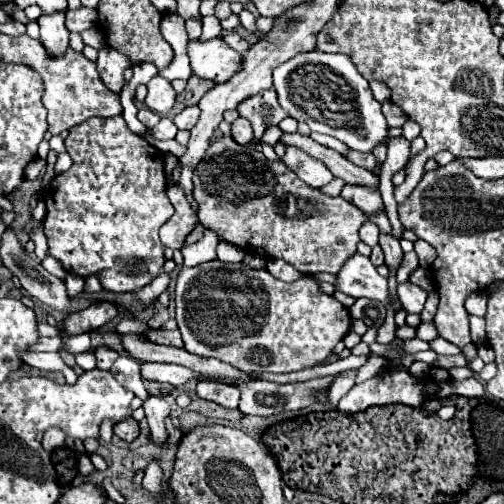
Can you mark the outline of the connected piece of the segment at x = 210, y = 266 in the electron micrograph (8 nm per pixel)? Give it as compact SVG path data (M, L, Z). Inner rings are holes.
M219 259L215 261L209 261L209 263L201 263L201 267L181 267L179 271L179 277L177 277L177 289L175 289L175 303L177 303L177 329L181 331L181 337L183 337L183 343L185 343L185 349L193 355L199 355L199 357L215 357L215 359L221 359L229 365L233 365L235 369L243 371L243 373L257 373L257 371L265 371L265 373L291 373L291 371L299 371L299 369L307 369L307 367L313 367L321 361L325 361L333 347L349 333L351 329L351 315L349 311L333 297L333 295L327 295L321 291L319 287L319 281L313 279L311 275L303 275L301 279L297 281L291 281L291 283L285 283L285 281L279 281L275 279L267 269L251 269L243 263L239 265L227 265L227 263L221 263Z

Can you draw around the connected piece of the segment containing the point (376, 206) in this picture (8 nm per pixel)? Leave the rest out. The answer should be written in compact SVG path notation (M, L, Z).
M345 185L341 191L341 197L355 203L365 213L373 213L373 211L379 211L383 207L379 189L365 187L365 185Z

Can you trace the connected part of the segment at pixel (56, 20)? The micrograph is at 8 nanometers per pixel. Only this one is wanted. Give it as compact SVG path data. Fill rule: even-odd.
M53 13L53 15L41 15L39 19L41 27L41 45L45 47L49 57L63 57L69 49L69 31L65 27L65 13Z

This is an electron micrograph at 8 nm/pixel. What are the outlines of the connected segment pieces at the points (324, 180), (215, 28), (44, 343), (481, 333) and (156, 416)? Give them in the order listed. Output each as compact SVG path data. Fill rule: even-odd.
M287 147L287 151L285 151L285 155L281 157L281 161L283 161L301 181L305 181L305 183L311 185L311 187L323 187L323 185L327 185L327 183L333 179L331 171L329 171L325 165L321 165L319 159L307 155L307 153L305 153L303 149L299 149L299 147Z
M203 17L203 33L201 33L201 41L203 39L213 39L221 33L221 27L219 27L219 21L215 17Z
M39 337L31 351L59 351L61 337Z
M471 315L471 337L473 337L473 343L481 345L485 341L485 319L481 317L475 317Z
M149 397L143 403L143 409L145 409L145 417L147 417L147 423L149 423L149 429L151 429L153 443L165 445L165 441L167 441L165 419L169 417L169 411L171 411L169 403L163 397Z

